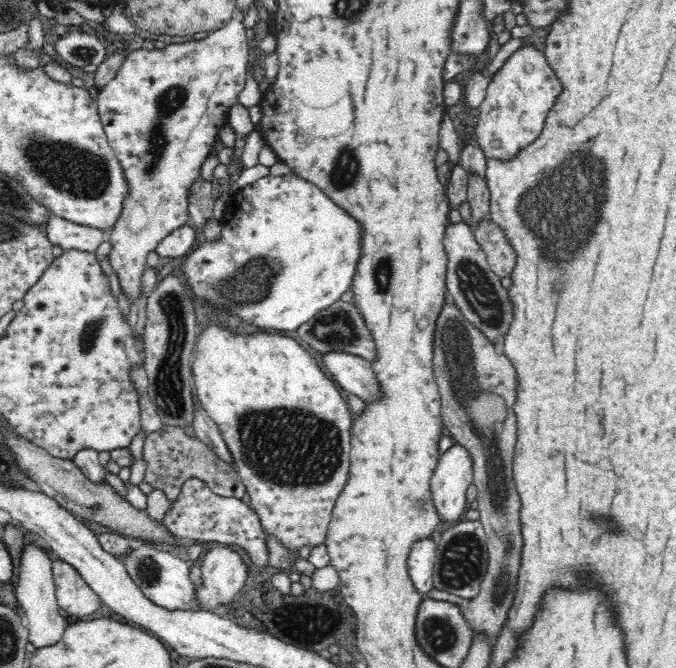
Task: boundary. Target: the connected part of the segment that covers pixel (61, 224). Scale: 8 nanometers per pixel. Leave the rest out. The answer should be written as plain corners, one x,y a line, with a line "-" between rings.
58,216
48,218
46,229
51,244
63,250
95,252
104,242
103,230
79,225

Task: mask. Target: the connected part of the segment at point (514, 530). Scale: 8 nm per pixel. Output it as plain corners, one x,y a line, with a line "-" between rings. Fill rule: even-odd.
444,304
442,309
440,310
440,314
435,322
435,327
433,330
433,372
435,377
435,382
437,386
437,391
439,392
439,401
441,404
441,418
443,419
443,423
448,428
448,436
453,436
456,440
456,443
461,447
464,447
468,454
470,455
470,460
472,461
472,470
473,470
473,483
477,488
477,497
475,498
478,501
478,509
480,511
480,519
479,521
483,524
483,529
485,530
485,535
487,538
487,553
488,553
488,562
487,562
487,573
484,576
484,580
481,582
480,592
478,596
470,599
468,607
462,612
464,618
468,621
468,624
471,625
473,632
476,631
484,631
488,633
490,636
496,636
498,631
500,631
505,625
508,618
508,612
511,611
511,606
515,602
516,590
518,588
518,579
519,572
521,566
521,558
522,558
522,548
523,548
523,538
522,538
522,527
521,527
521,498
519,497
515,480
513,479
513,450
516,442
516,431
517,431
517,422
516,415
513,409
514,403
516,402
516,394
518,394
518,378
515,369
511,365
511,362
508,360
507,356
503,354
498,354
496,352
496,348
492,345
492,343
485,337
484,334
478,330
466,317
463,316
461,309
455,304

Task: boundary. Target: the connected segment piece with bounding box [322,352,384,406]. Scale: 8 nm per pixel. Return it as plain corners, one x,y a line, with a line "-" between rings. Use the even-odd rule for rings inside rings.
345,352
324,354
322,360
336,383
367,406
384,398
383,385
371,362

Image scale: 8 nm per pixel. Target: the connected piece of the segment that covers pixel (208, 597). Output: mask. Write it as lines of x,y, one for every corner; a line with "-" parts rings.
216,546
202,558
204,586
196,588
200,610
214,611
220,603
231,602
248,580
244,556
230,546

